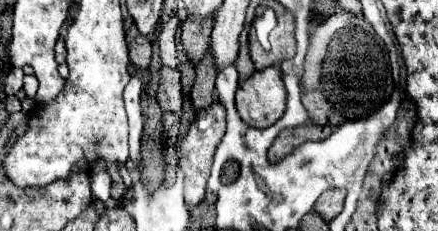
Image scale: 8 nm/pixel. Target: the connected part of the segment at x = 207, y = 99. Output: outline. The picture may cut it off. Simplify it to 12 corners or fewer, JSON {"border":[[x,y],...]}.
{"border":[[211,54],[195,66],[197,78],[191,90],[193,108],[213,104],[217,70]]}

